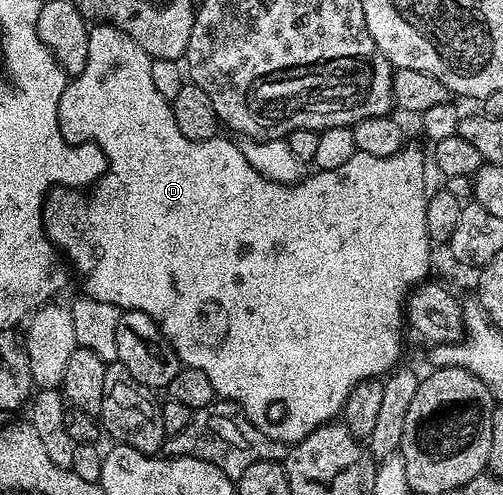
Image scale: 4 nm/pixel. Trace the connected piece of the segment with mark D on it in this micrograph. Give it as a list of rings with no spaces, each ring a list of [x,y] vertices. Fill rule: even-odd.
[[[95,24],[90,27],[89,60],[85,60],[84,70],[76,78],[68,81],[65,92],[61,96],[61,100],[59,101],[59,127],[61,128],[61,136],[67,142],[72,144],[94,142],[95,145],[99,146],[101,152],[105,152],[105,156],[107,157],[107,171],[94,186],[90,187],[88,194],[91,195],[88,198],[83,195],[86,193],[76,192],[71,188],[52,189],[43,203],[43,229],[46,230],[48,238],[65,255],[66,261],[70,263],[73,270],[73,265],[75,265],[76,272],[83,277],[83,286],[87,289],[84,290],[86,297],[96,298],[105,304],[113,304],[119,307],[120,311],[140,310],[141,312],[145,312],[145,316],[149,316],[158,324],[160,332],[165,336],[165,340],[169,340],[173,352],[177,352],[180,363],[189,368],[197,368],[197,372],[205,372],[205,376],[209,376],[209,384],[213,384],[215,393],[220,399],[236,402],[243,409],[243,414],[248,420],[258,430],[265,432],[265,436],[269,436],[273,440],[284,444],[294,444],[305,436],[312,434],[319,427],[334,423],[342,415],[343,406],[349,400],[349,396],[358,382],[382,379],[400,365],[399,357],[403,354],[402,327],[404,328],[405,326],[405,299],[416,286],[420,285],[430,275],[427,273],[431,270],[431,249],[433,249],[433,243],[429,236],[429,228],[425,228],[425,208],[427,207],[429,189],[427,190],[427,170],[423,167],[423,154],[417,147],[411,146],[411,144],[404,145],[403,149],[393,156],[369,156],[368,154],[356,152],[349,160],[345,161],[345,164],[338,165],[337,168],[332,168],[329,171],[316,169],[312,172],[313,174],[308,173],[294,184],[270,182],[268,178],[261,176],[261,172],[257,172],[251,167],[249,160],[245,160],[238,141],[236,143],[230,142],[229,139],[223,138],[224,136],[216,136],[209,140],[194,142],[185,136],[181,136],[181,132],[177,128],[177,120],[173,120],[170,101],[165,96],[161,96],[161,92],[157,92],[156,86],[153,85],[153,76],[151,75],[152,61],[151,55],[143,51],[141,44],[134,42],[131,37],[125,32],[121,32],[117,27],[106,24]]]

